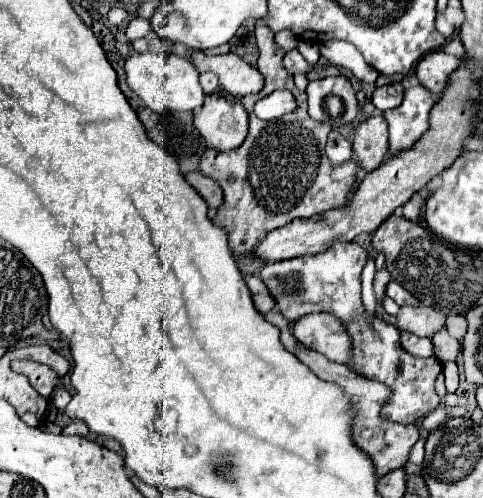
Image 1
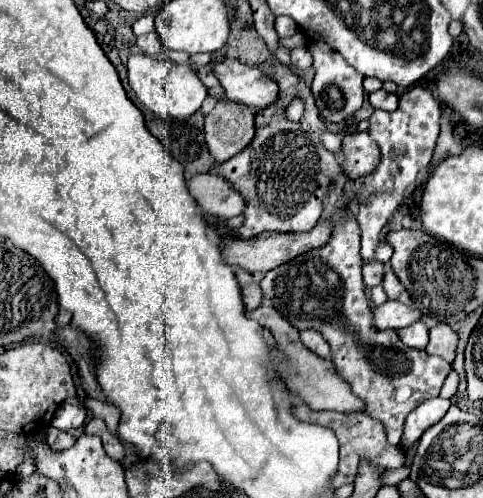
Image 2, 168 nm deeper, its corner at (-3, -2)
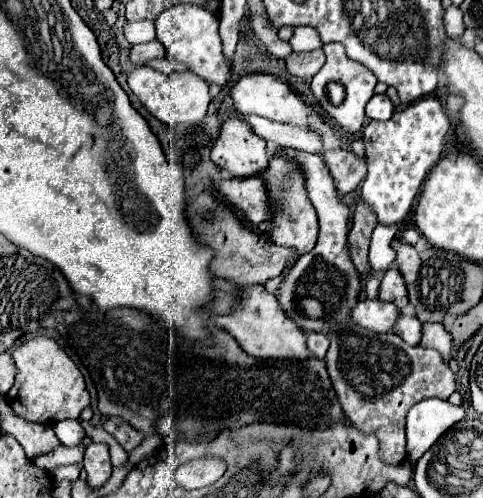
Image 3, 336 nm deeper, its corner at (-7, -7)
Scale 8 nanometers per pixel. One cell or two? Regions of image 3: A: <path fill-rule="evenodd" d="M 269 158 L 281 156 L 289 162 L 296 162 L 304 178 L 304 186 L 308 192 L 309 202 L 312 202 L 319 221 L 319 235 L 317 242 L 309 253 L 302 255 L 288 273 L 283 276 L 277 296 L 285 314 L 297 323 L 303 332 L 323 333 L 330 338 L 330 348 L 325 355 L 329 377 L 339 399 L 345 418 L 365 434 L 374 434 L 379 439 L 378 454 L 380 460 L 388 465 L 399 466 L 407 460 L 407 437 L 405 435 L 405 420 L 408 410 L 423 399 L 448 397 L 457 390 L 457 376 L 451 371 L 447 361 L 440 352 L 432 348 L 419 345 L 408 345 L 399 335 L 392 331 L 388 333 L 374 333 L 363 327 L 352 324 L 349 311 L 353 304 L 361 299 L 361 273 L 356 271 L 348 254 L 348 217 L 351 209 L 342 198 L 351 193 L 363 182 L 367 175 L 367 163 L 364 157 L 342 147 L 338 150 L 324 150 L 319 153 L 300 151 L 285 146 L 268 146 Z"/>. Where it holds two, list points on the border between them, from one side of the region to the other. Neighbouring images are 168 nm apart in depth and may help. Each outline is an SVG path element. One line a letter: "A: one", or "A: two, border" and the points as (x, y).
A: two, border (321, 154), (321, 159), (332, 179), (335, 191), (341, 198)

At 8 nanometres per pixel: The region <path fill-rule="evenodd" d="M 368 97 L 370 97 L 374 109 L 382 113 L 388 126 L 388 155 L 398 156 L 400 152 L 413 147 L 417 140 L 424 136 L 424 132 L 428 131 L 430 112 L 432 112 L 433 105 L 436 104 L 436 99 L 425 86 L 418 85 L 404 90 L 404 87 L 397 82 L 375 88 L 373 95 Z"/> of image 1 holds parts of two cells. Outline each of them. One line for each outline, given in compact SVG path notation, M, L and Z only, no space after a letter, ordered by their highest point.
M399 82L375 88L373 95L370 95L370 102L375 110L381 113L401 105L404 96L404 87Z
M418 85L404 90L400 106L382 112L388 126L388 155L398 156L424 136L435 104L434 94L425 86Z

